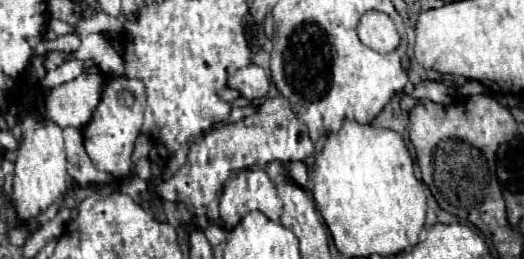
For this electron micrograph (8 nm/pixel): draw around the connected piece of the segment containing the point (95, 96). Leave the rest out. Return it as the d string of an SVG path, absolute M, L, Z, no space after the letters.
M79 75L71 83L65 83L53 91L49 91L45 115L53 119L59 127L77 127L89 123L93 109L99 103L101 89L105 83L105 75Z

